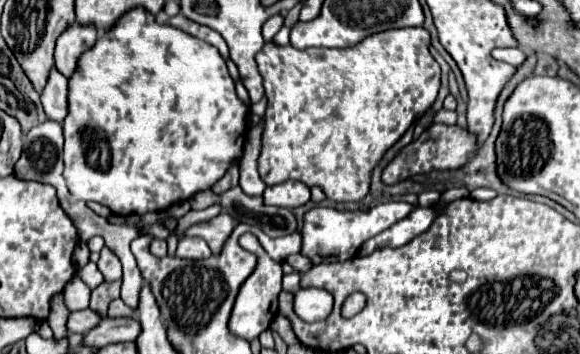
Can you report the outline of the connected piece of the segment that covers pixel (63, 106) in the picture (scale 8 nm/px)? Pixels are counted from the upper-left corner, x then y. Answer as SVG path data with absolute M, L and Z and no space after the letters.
M57 67L51 69L47 85L41 93L41 103L45 109L45 115L53 121L63 121L67 115L67 77L61 77L57 73Z

